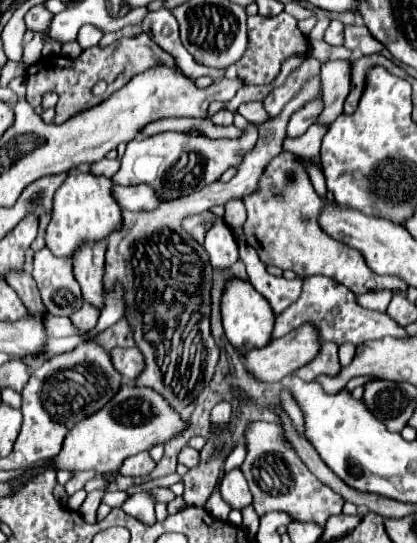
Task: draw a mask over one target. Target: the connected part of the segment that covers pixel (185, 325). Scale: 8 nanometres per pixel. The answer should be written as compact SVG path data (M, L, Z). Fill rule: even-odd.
M316 75L302 85L302 89L284 105L278 117L258 127L260 139L256 147L244 155L244 163L238 165L240 171L234 179L228 183L216 181L200 191L178 197L174 201L166 201L156 211L132 213L122 209L120 231L110 233L108 237L104 287L108 289L112 283L124 285L126 319L132 325L134 337L140 337L140 351L146 359L144 375L136 379L136 385L146 385L154 391L160 391L160 395L164 395L172 407L182 409L200 397L204 391L204 381L212 379L218 363L218 349L210 335L212 265L208 263L208 253L204 247L190 239L190 235L182 233L180 223L186 215L201 213L214 205L224 207L230 199L244 199L252 195L268 163L282 153L290 115L308 103L308 99L314 99L318 91L320 77Z

